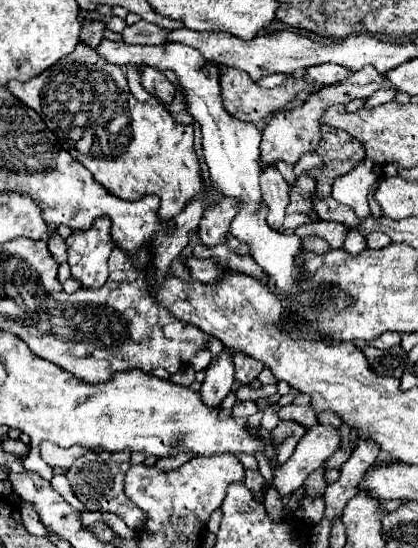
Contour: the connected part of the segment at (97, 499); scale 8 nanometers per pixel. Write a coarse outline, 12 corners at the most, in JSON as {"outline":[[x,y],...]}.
{"outline":[[129,451],[85,453],[69,469],[75,497],[119,515],[133,531],[147,515],[123,491]]}

